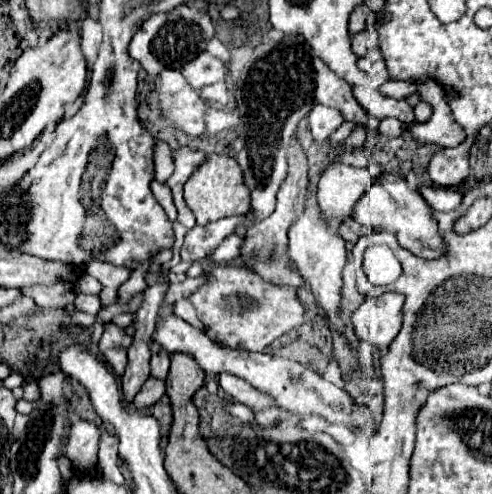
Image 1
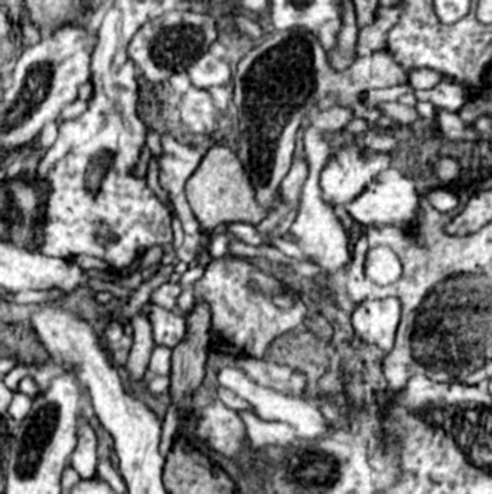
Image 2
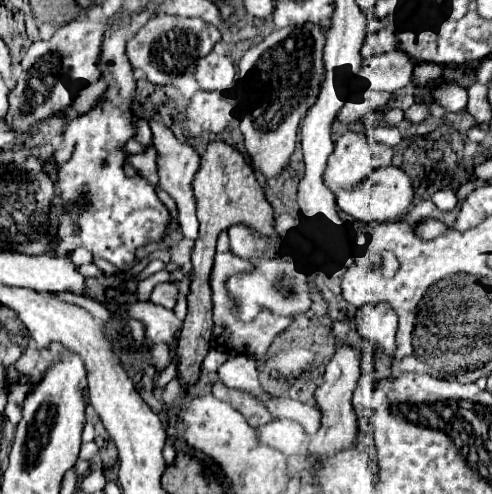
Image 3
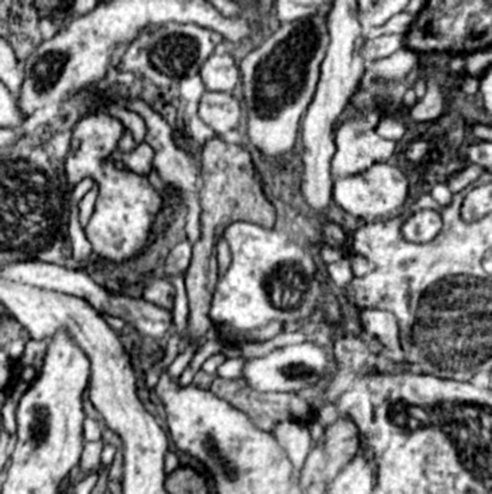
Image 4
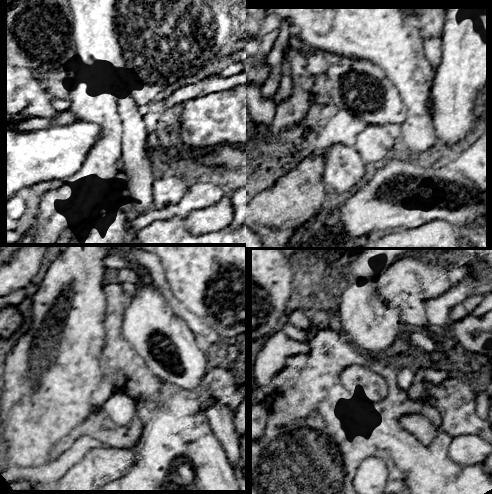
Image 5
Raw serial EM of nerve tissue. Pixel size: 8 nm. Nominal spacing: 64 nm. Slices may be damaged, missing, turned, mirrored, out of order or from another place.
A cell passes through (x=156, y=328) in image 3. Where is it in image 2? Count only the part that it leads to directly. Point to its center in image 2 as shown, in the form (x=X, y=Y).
(x=170, y=329)

